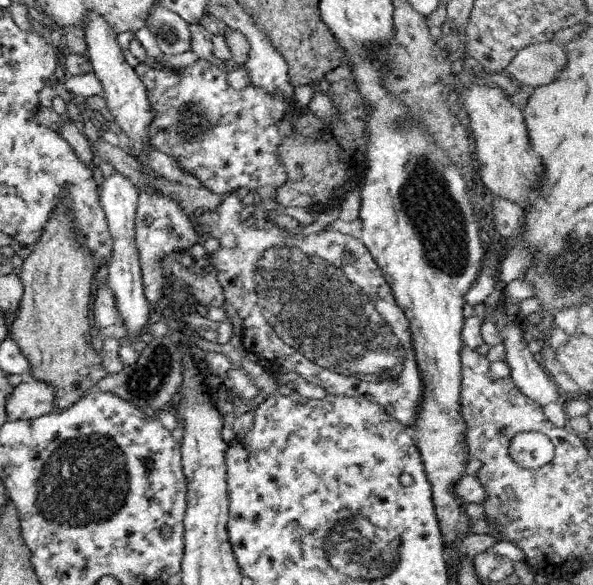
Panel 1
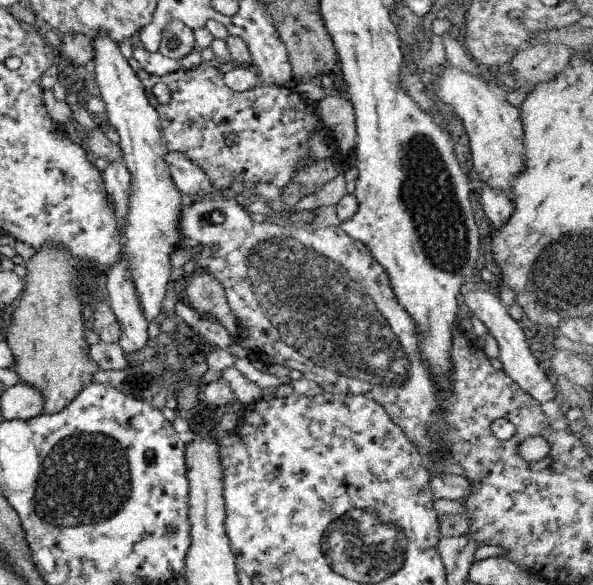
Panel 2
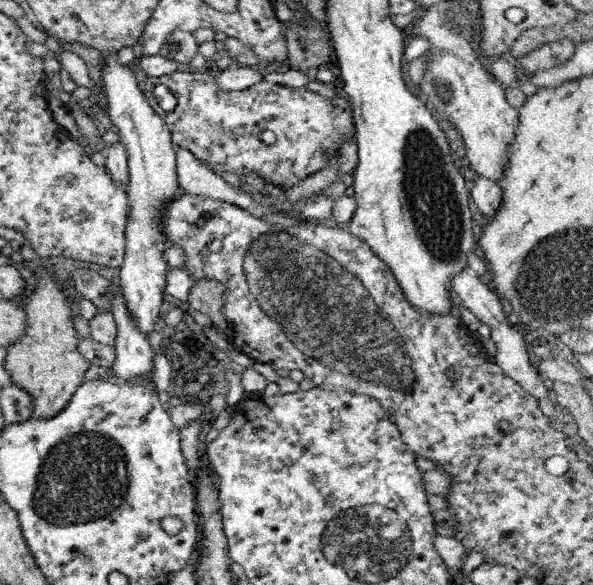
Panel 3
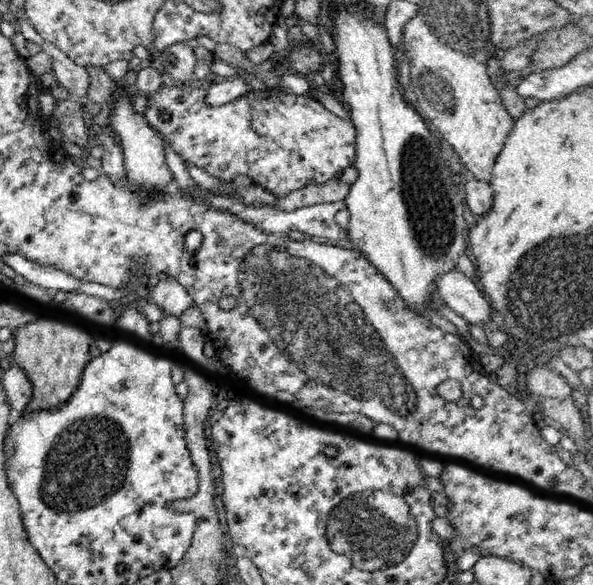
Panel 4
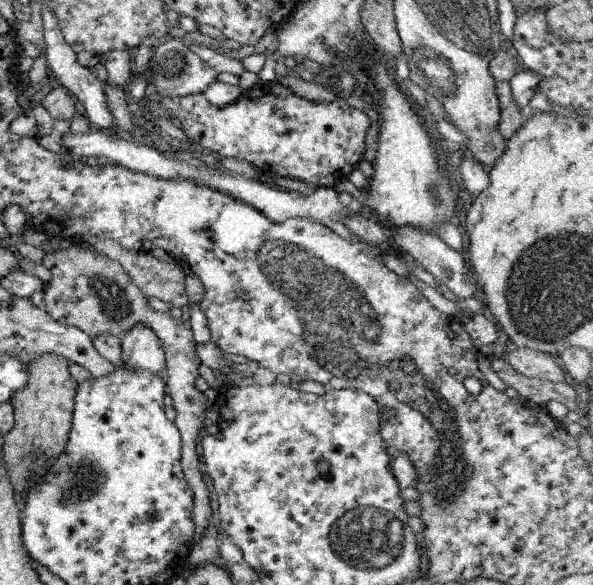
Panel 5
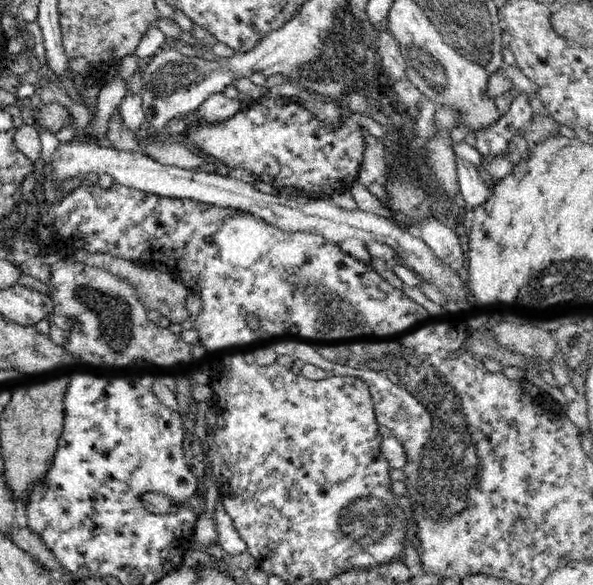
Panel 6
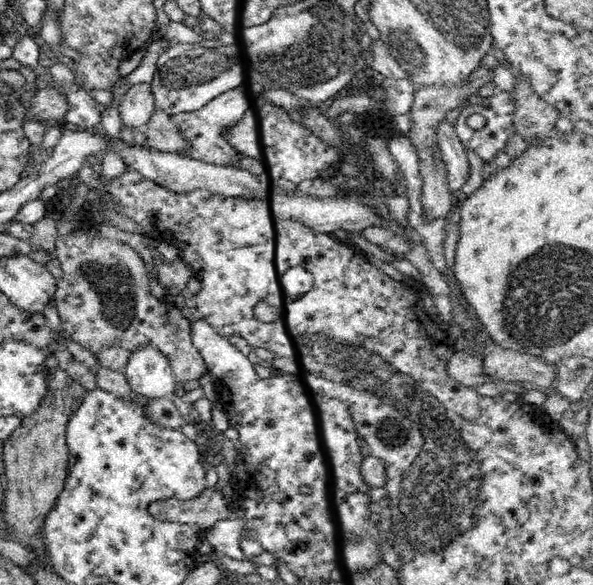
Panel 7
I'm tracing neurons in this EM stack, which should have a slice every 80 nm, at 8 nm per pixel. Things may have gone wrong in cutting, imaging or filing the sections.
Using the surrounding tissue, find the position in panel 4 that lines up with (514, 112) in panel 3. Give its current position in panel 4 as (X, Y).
(512, 119)

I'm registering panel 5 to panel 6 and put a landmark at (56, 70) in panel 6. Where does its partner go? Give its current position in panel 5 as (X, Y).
(55, 62)

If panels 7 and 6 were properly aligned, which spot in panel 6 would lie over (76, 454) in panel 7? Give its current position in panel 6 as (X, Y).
(67, 434)

